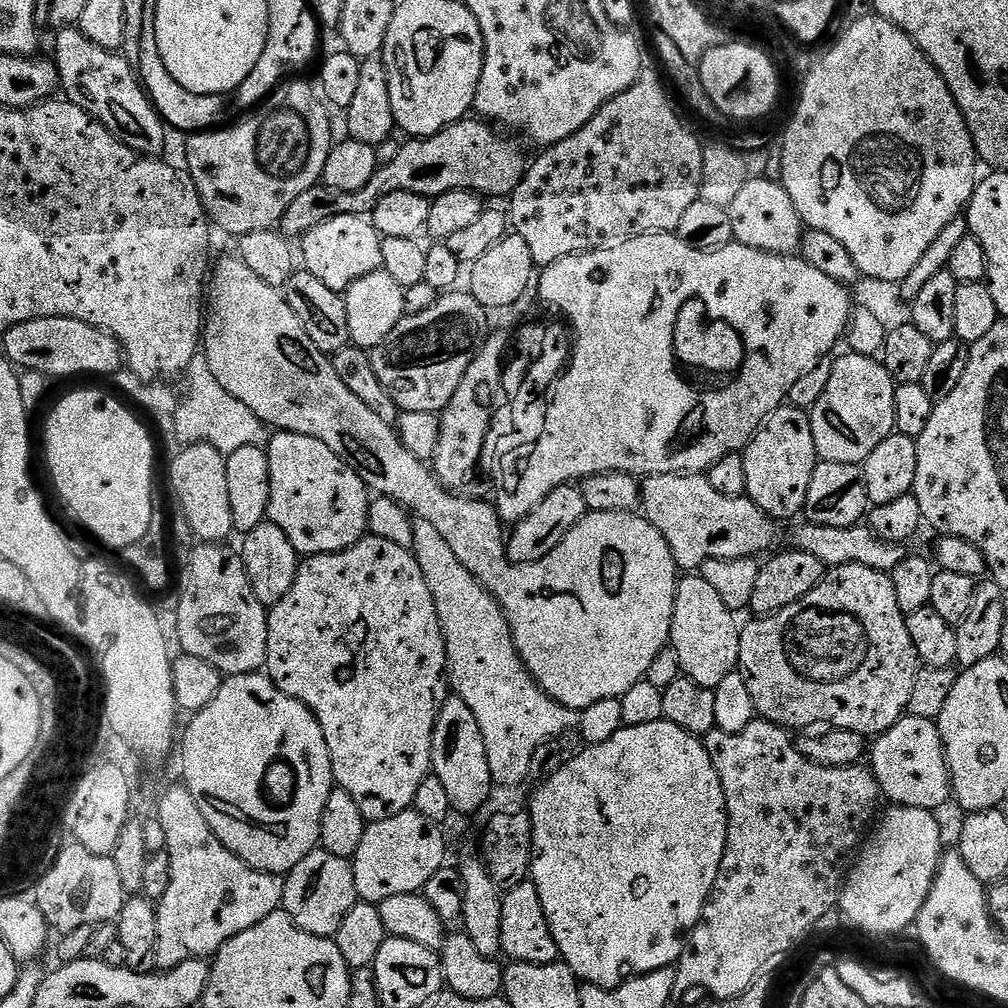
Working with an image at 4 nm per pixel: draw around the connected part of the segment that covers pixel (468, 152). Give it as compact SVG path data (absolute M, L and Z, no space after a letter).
M465 118L459 124L451 124L436 136L409 139L408 145L385 168L384 165L377 167L374 178L367 186L345 195L344 204L340 204L339 195L329 194L320 186L302 194L302 198L294 198L280 219L279 231L285 237L293 238L314 230L319 224L333 220L336 216L367 217L379 200L395 192L413 192L425 198L435 198L447 192L472 192L481 198L511 197L512 191L524 178L526 160L524 164L523 154L514 145L507 144L502 137L495 136L491 130L487 123L479 119Z

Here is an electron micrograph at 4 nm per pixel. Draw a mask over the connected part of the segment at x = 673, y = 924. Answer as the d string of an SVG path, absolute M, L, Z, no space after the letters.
M661 718L649 724L622 726L614 738L601 744L587 745L583 750L585 752L578 753L573 760L566 761L532 796L530 811L534 855L530 883L538 890L538 898L542 898L542 910L546 910L546 922L550 926L550 934L554 934L560 960L567 964L577 980L611 990L634 976L673 967L684 953L686 937L704 913L708 896L720 873L720 863L728 845L728 807L722 782L714 770L703 739L669 720Z

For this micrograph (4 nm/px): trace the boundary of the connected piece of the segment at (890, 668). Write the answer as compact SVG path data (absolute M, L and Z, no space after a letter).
M843 564L837 568L831 569L830 574L825 575L822 583L815 588L810 594L806 594L800 601L796 604L791 604L786 606L781 610L781 612L775 612L773 616L765 616L763 618L752 618L749 619L749 624L746 623L740 629L740 663L738 665L738 671L744 675L746 678L746 690L750 690L750 698L754 698L754 706L756 707L757 717L766 719L772 724L778 724L781 728L785 730L793 730L792 728L808 728L811 724L820 724L825 720L828 726L835 726L840 730L847 730L850 732L859 732L861 737L864 738L875 738L883 733L889 732L890 729L900 721L901 716L908 712L908 703L910 702L910 694L914 694L914 682L918 678L918 674L922 670L922 665L920 662L920 655L916 653L916 647L914 642L910 638L910 630L908 629L908 622L905 617L904 611L898 606L898 594L894 594L894 582L892 581L891 575L888 574L861 574L862 569L859 564Z

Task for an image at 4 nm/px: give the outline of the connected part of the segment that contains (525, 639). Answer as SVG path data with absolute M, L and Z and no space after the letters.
M235 255L228 256L225 260L218 261L217 264L215 261L214 267L211 269L210 299L206 304L206 323L202 329L202 352L209 360L210 369L214 372L218 382L221 383L223 390L228 391L233 400L245 403L268 428L281 432L297 432L303 436L318 438L323 444L330 446L330 450L334 450L336 457L350 470L354 470L354 474L358 474L358 478L362 478L362 482L367 486L369 493L386 500L393 500L401 508L414 514L416 520L430 522L434 526L434 530L438 530L438 534L442 534L446 546L450 546L450 550L454 550L454 558L458 558L458 562L465 564L468 571L473 573L476 579L484 585L488 595L500 604L500 609L504 611L504 616L512 631L514 646L520 655L521 662L527 666L529 674L540 685L541 691L556 700L563 708L583 710L594 706L596 702L615 700L624 696L626 690L630 690L630 686L634 686L639 680L647 677L654 658L658 658L658 654L669 647L672 638L674 602L676 601L678 587L678 569L666 538L662 538L662 534L658 534L658 530L648 519L635 511L589 512L569 530L566 538L562 538L562 542L549 556L542 558L536 564L513 566L507 555L504 554L491 556L490 553L484 552L480 556L480 548L476 545L480 540L480 528L476 525L476 515L480 512L479 502L476 500L459 500L458 497L451 496L444 489L447 487L433 473L433 477L428 473L429 465L415 453L408 451L402 443L401 437L398 438L392 433L394 431L393 425L382 422L382 418L378 418L378 414L374 414L374 410L366 407L353 392L346 390L346 385L342 383L342 378L338 378L331 359L325 353L313 348L306 340L306 330L302 330L302 322L298 322L298 318L294 318L294 310L290 310L290 306L283 295L277 289L266 286L266 282L262 282L250 270L250 266L243 264Z

